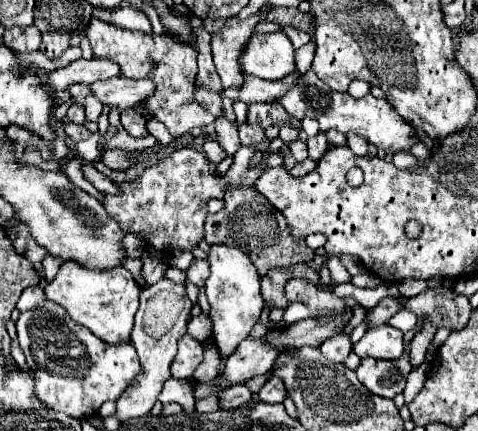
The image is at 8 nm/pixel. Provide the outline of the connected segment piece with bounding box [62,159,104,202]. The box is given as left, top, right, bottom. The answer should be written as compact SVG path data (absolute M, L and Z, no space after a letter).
M70 160L65 165L65 169L63 167L62 170L70 178L70 180L74 184L76 184L76 186L82 188L84 191L88 192L88 194L96 198L98 201L102 202L104 198L103 194L100 193L100 191L96 190L96 188L84 178L82 172L82 163L79 160Z

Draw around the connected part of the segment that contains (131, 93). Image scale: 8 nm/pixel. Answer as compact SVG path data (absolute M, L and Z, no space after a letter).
M110 78L104 82L96 82L90 88L102 104L126 110L138 102L146 102L154 94L156 84L152 82L152 78L142 78L142 80Z

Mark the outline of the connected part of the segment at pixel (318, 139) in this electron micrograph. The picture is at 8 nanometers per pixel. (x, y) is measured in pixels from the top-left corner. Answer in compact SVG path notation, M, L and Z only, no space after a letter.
M318 132L316 136L308 138L308 152L310 152L310 158L312 160L320 160L324 156L324 152L328 150L328 140L326 140L326 134L324 132Z

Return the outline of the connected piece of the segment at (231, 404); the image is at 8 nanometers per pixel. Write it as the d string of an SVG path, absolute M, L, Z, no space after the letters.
M232 386L232 388L224 390L224 392L220 392L220 396L218 396L220 410L224 410L224 408L234 410L238 406L248 404L250 398L252 398L252 394L250 394L250 390L246 386Z

